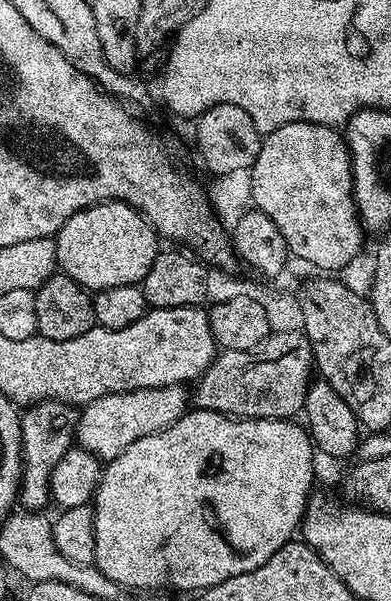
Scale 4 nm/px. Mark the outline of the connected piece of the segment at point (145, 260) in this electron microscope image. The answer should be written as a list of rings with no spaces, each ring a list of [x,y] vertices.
[[[114,199],[68,217],[54,239],[61,274],[91,293],[116,285],[141,284],[160,252],[160,236],[134,207]]]

